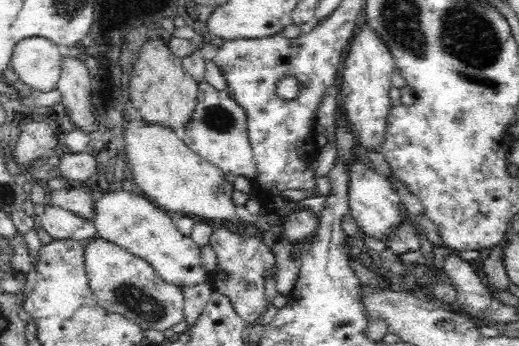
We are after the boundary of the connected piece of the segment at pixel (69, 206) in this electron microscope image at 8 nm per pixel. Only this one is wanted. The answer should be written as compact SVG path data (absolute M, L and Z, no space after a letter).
M72 185L50 193L50 205L54 205L78 214L80 218L92 219L94 201L81 185Z

